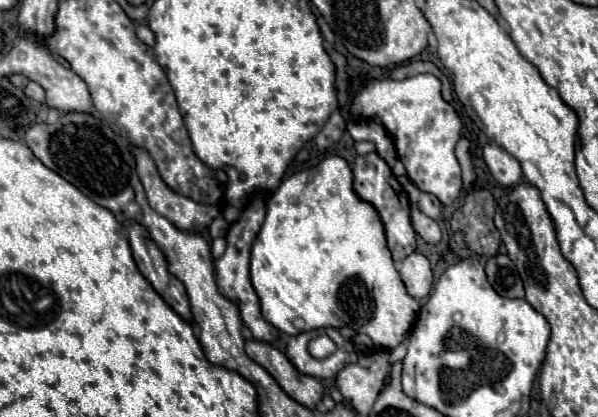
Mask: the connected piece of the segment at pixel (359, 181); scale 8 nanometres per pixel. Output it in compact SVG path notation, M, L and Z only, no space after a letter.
M369 153L365 157L361 157L361 155L355 157L355 161L353 161L353 189L361 201L367 201L377 209L377 213L383 221L383 227L385 227L387 247L393 255L393 261L401 261L407 255L411 255L415 251L415 231L409 221L409 199L407 199L407 193L403 191L403 187L399 185L399 181L395 179L391 167L377 153Z

